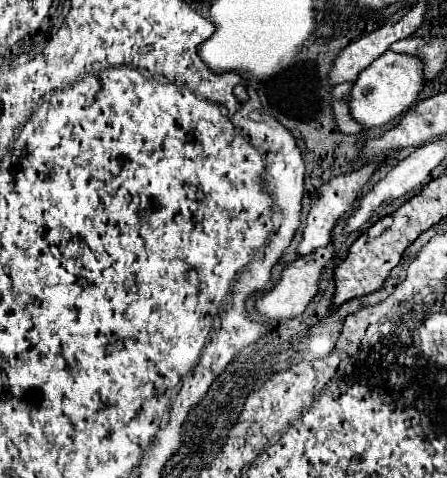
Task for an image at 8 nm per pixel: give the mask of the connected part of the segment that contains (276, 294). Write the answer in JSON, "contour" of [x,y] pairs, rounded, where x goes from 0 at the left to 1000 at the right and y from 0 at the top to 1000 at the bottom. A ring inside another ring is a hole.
{"contour":[[[734,510],[729,519],[711,519],[689,536],[667,540],[662,548],[653,548],[649,556],[635,561],[626,590],[595,615],[586,615],[573,628],[573,644],[582,653],[582,661],[591,669],[626,669],[626,665],[658,665],[667,657],[676,657],[685,649],[685,640],[702,628],[702,619],[711,615],[711,598],[716,598],[716,582],[720,582],[720,565],[747,544],[752,527],[747,515]]]}

